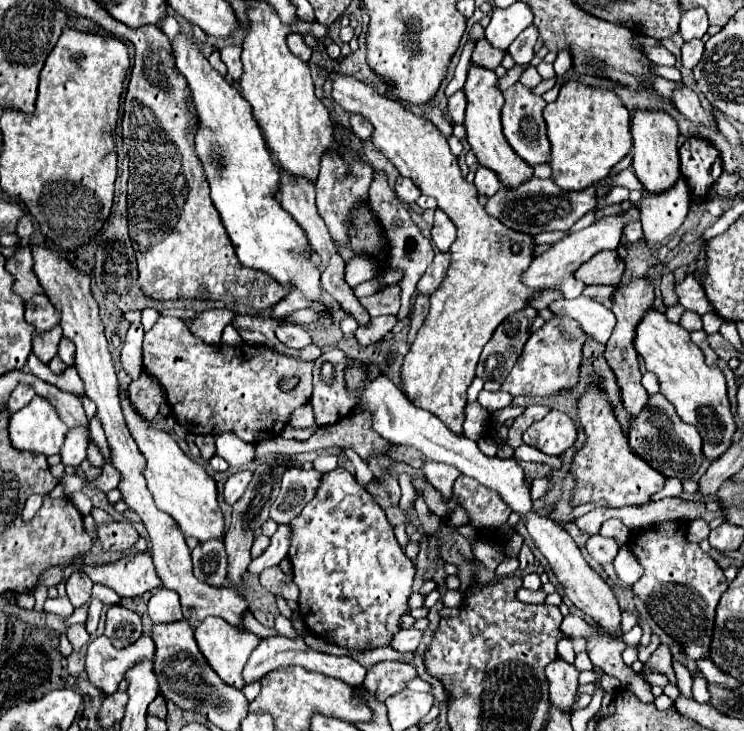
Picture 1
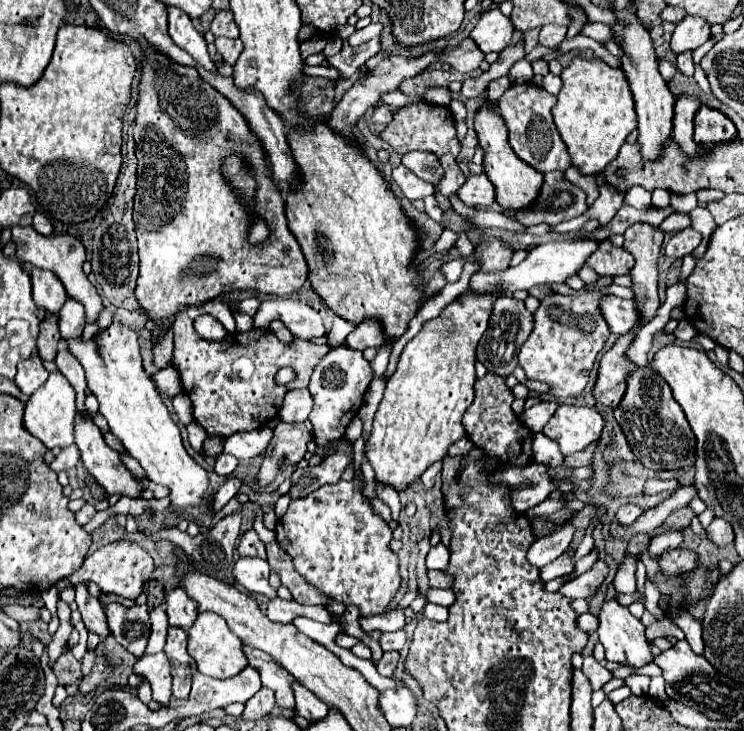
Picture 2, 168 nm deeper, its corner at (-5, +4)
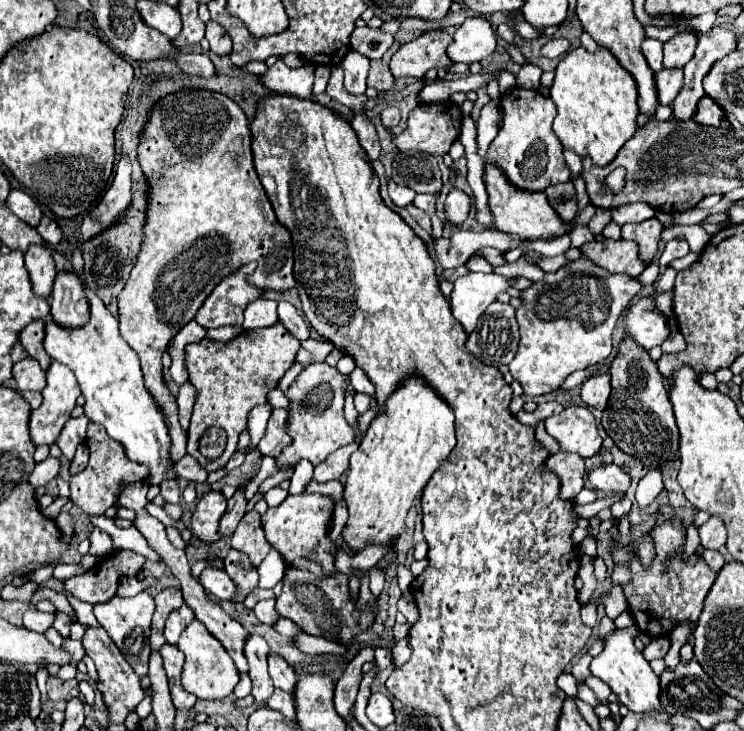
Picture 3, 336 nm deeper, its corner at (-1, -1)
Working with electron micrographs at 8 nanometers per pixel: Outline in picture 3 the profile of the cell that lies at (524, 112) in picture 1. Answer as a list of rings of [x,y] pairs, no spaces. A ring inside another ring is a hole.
[[[511,89],[501,97],[501,127],[499,135],[487,149],[487,161],[495,163],[507,177],[507,181],[521,191],[545,191],[549,185],[565,183],[571,179],[571,171],[563,159],[563,145],[557,139],[551,123],[555,119],[555,105],[539,91]]]

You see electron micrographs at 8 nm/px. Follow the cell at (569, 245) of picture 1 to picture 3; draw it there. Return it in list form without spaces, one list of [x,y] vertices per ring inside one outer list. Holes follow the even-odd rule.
[[[467,273],[455,281],[451,293],[453,317],[463,325],[465,333],[471,333],[483,311],[495,301],[497,293],[509,287],[509,279],[489,273]]]

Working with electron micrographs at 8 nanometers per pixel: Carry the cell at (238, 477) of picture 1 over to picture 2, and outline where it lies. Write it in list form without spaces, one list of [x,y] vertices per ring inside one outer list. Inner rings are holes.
[[[229,476],[227,478],[227,482],[219,488],[219,492],[215,494],[215,502],[213,502],[213,508],[215,510],[221,510],[237,492],[239,492],[239,488],[243,486],[243,482],[239,480],[239,478],[235,478],[235,476]]]

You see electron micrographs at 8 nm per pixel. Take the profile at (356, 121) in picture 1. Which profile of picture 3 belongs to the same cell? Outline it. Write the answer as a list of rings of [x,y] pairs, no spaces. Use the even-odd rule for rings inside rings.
[[[387,107],[387,109],[381,113],[381,119],[383,119],[383,125],[385,125],[387,129],[395,127],[395,125],[401,121],[401,111],[399,111],[399,107]]]

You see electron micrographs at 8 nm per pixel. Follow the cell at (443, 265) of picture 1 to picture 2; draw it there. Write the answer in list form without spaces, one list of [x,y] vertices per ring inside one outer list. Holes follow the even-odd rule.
[[[463,256],[453,258],[453,260],[445,262],[445,264],[439,268],[439,272],[447,278],[447,282],[457,282],[459,276],[461,276],[461,270],[463,270],[463,266],[465,266],[465,262],[467,262],[467,258],[463,258]]]

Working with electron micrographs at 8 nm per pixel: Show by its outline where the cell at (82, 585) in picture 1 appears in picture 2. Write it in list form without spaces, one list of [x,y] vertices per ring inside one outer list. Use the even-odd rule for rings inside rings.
[[[87,584],[77,586],[77,606],[79,606],[79,612],[83,616],[83,622],[85,622],[87,630],[93,630],[101,638],[105,638],[107,632],[109,632],[107,630],[107,620],[105,620],[105,614],[101,610],[99,600],[89,594]]]

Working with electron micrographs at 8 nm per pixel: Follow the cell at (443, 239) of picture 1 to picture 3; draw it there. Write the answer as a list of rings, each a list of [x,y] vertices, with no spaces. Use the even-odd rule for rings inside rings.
[[[417,195],[415,201],[413,201],[413,205],[419,207],[419,209],[423,209],[423,211],[433,213],[435,211],[435,197],[433,195]]]

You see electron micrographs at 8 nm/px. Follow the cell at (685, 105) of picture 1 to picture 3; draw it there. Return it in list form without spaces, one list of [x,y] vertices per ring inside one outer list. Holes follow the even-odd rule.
[[[645,37],[641,43],[641,51],[653,71],[659,71],[663,67],[663,43],[659,39]]]

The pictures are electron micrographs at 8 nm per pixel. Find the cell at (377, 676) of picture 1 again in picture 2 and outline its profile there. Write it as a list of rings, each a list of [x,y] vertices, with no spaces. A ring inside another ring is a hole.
[[[385,652],[381,656],[381,660],[377,662],[377,672],[381,676],[393,676],[393,672],[397,668],[397,662],[399,662],[399,652]]]

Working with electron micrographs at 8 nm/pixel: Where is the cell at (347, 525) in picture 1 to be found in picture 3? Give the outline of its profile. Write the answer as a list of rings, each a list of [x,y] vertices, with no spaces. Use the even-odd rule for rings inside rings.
[[[319,493],[289,495],[279,507],[267,509],[261,515],[265,539],[275,547],[291,567],[307,569],[317,577],[333,575],[333,559],[337,547],[329,539],[329,521],[333,515],[333,501]]]

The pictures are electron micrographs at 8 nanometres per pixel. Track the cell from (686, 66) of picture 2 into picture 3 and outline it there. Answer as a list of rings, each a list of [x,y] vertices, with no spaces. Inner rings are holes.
[[[661,69],[655,73],[655,87],[659,105],[671,105],[683,85],[683,71],[679,69]]]

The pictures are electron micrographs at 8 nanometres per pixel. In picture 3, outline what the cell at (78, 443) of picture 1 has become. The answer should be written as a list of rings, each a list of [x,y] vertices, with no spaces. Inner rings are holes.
[[[47,457],[43,463],[37,463],[35,465],[35,469],[33,469],[33,473],[29,475],[29,485],[33,485],[33,487],[43,487],[43,485],[47,485],[53,477],[57,477],[57,473],[59,473],[59,459],[53,459],[53,457]]]

